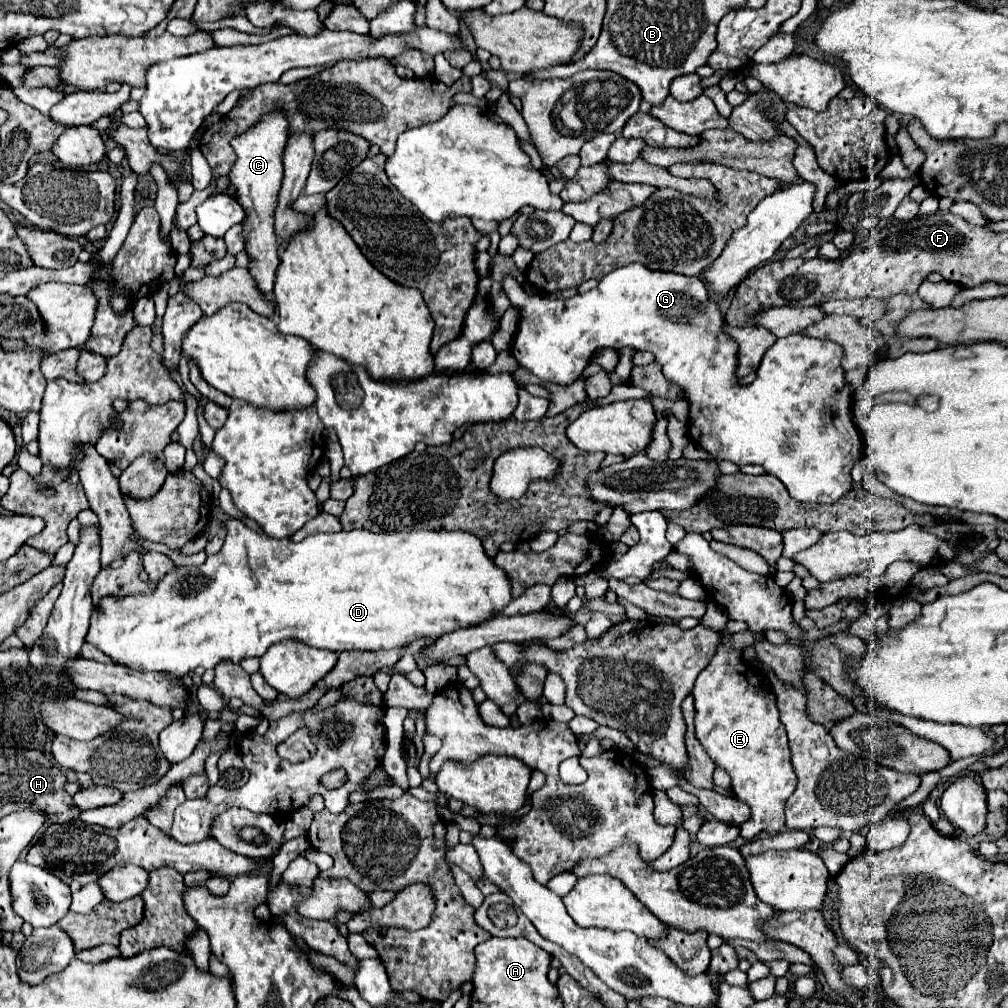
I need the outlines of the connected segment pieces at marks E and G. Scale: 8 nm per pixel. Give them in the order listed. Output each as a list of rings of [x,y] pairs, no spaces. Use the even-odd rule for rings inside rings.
[[[745,630],[733,636],[721,636],[717,652],[693,688],[693,698],[697,696],[697,738],[711,760],[727,770],[737,798],[751,806],[751,818],[741,824],[741,836],[747,840],[759,836],[763,830],[767,834],[781,832],[785,828],[785,802],[795,792],[789,742],[785,726],[779,720],[775,696],[765,684],[758,684],[760,674],[743,659],[743,650],[753,636],[763,636],[763,632]]]
[[[629,264],[603,276],[597,288],[567,300],[529,296],[511,274],[505,276],[503,290],[511,298],[511,304],[521,310],[521,324],[511,344],[511,354],[537,378],[569,386],[581,378],[583,370],[599,348],[629,346],[635,350],[647,350],[661,364],[665,378],[673,380],[683,390],[683,398],[689,406],[689,436],[693,436],[693,426],[697,426],[697,444],[707,454],[717,460],[731,460],[737,466],[763,466],[769,474],[777,476],[785,484],[797,502],[803,504],[831,504],[851,490],[851,468],[861,458],[861,436],[849,418],[851,388],[847,386],[845,370],[841,368],[843,348],[839,344],[833,344],[831,340],[809,338],[805,334],[779,338],[777,344],[767,350],[761,368],[757,370],[757,378],[743,386],[737,378],[739,346],[723,332],[725,316],[711,300],[709,288],[699,278],[649,270],[643,264]],[[841,388],[845,388],[845,404],[837,404]]]

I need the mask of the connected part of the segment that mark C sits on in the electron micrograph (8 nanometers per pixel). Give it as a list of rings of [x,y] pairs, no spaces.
[[[271,112],[265,114],[259,124],[249,128],[249,132],[231,140],[231,146],[237,152],[237,162],[229,174],[229,180],[237,188],[239,204],[245,208],[245,218],[241,224],[243,224],[245,250],[253,260],[249,264],[249,270],[267,300],[273,300],[275,270],[279,266],[279,244],[273,234],[273,208],[277,204],[277,192],[281,188],[281,178],[283,178],[281,156],[287,144],[287,142],[279,142],[277,138],[281,138],[285,132],[287,132],[287,120],[283,112]]]

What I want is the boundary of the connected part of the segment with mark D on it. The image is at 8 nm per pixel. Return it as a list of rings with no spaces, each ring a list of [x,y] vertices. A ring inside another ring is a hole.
[[[231,518],[225,522],[225,530],[227,530],[227,538],[225,544],[221,548],[219,554],[209,556],[205,560],[205,564],[201,564],[199,568],[185,568],[179,566],[177,570],[169,572],[159,584],[157,590],[151,596],[127,596],[127,598],[103,598],[101,600],[101,610],[103,614],[97,616],[97,612],[93,612],[91,618],[91,628],[87,634],[87,642],[95,644],[97,648],[101,648],[107,656],[111,656],[111,660],[121,662],[129,668],[141,670],[141,672],[169,672],[173,676],[185,676],[187,672],[195,670],[195,668],[215,668],[217,662],[221,660],[231,660],[231,662],[241,662],[247,656],[263,656],[267,652],[269,646],[285,640],[285,638],[295,638],[301,640],[313,648],[327,648],[331,652],[347,652],[347,650],[359,650],[359,652],[367,652],[367,650],[389,650],[389,648],[403,648],[411,642],[415,642],[417,638],[433,638],[439,640],[445,634],[457,632],[457,630],[465,630],[471,626],[479,626],[487,620],[491,620],[493,616],[497,616],[511,600],[511,588],[509,588],[509,578],[501,572],[501,568],[495,568],[493,560],[489,556],[485,556],[483,544],[481,540],[477,540],[477,536],[467,534],[467,532],[449,532],[449,530],[441,530],[441,532],[427,532],[427,530],[415,530],[415,532],[369,532],[369,530],[351,530],[351,532],[337,532],[337,534],[313,534],[309,538],[305,538],[299,544],[293,544],[291,540],[283,538],[283,540],[275,540],[269,538],[261,532],[255,532],[251,528],[247,528],[241,520]]]

